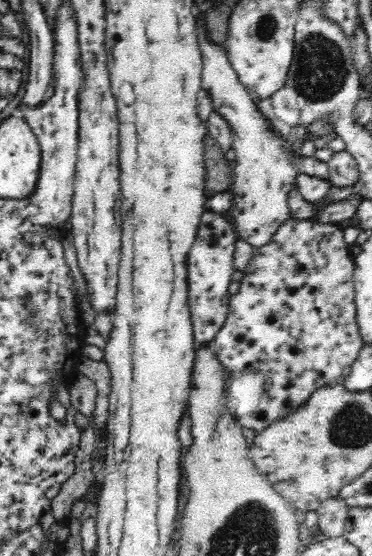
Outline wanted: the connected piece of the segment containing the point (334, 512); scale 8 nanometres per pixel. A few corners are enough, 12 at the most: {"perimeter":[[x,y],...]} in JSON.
{"perimeter":[[344,498],[324,501],[317,510],[327,538],[343,536],[349,514]]}

